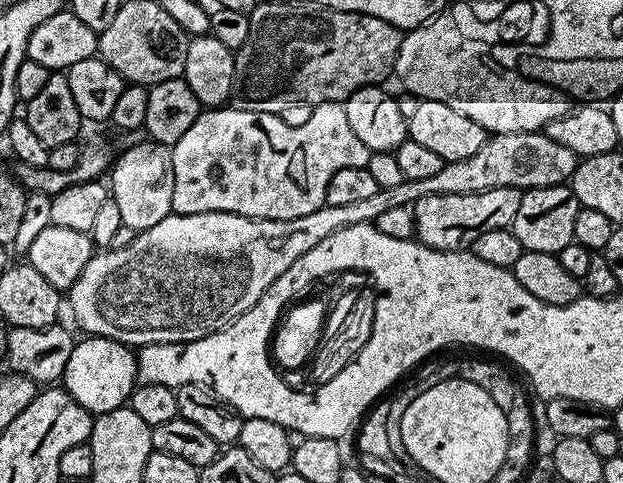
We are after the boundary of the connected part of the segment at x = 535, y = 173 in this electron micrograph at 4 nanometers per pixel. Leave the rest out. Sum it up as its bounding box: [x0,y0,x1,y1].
[69,131,580,349]

